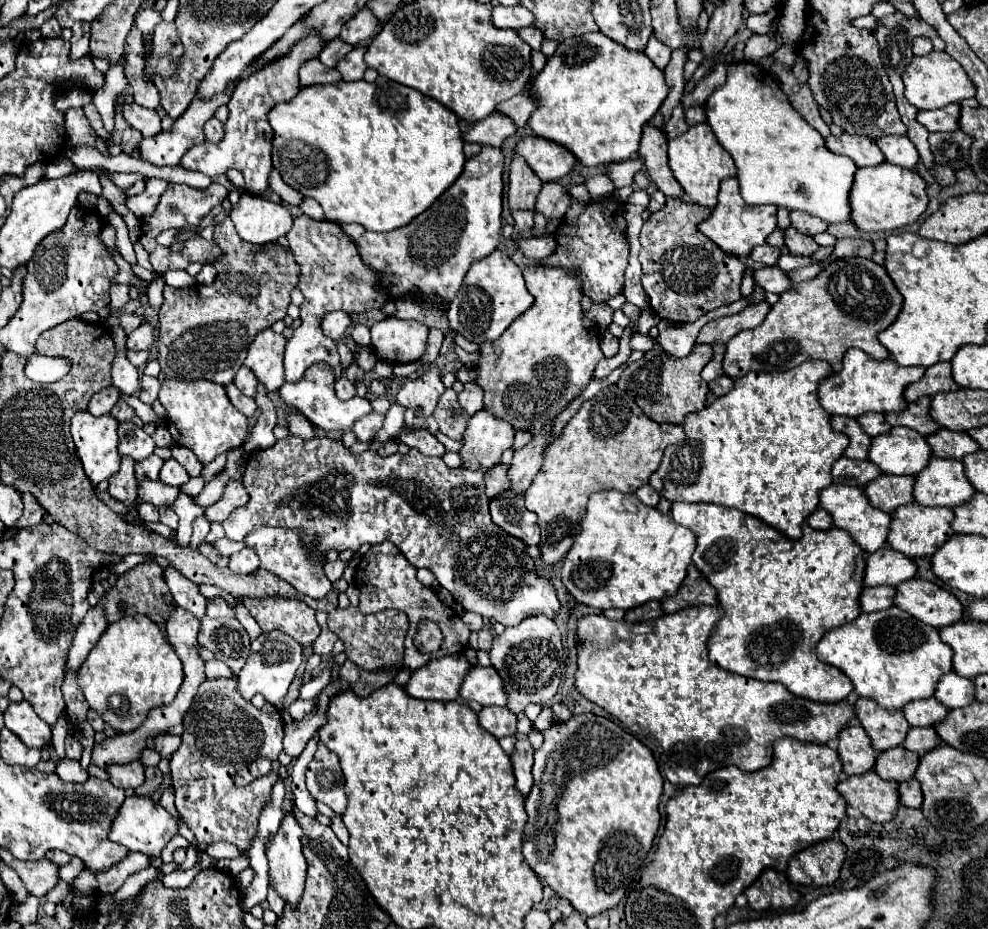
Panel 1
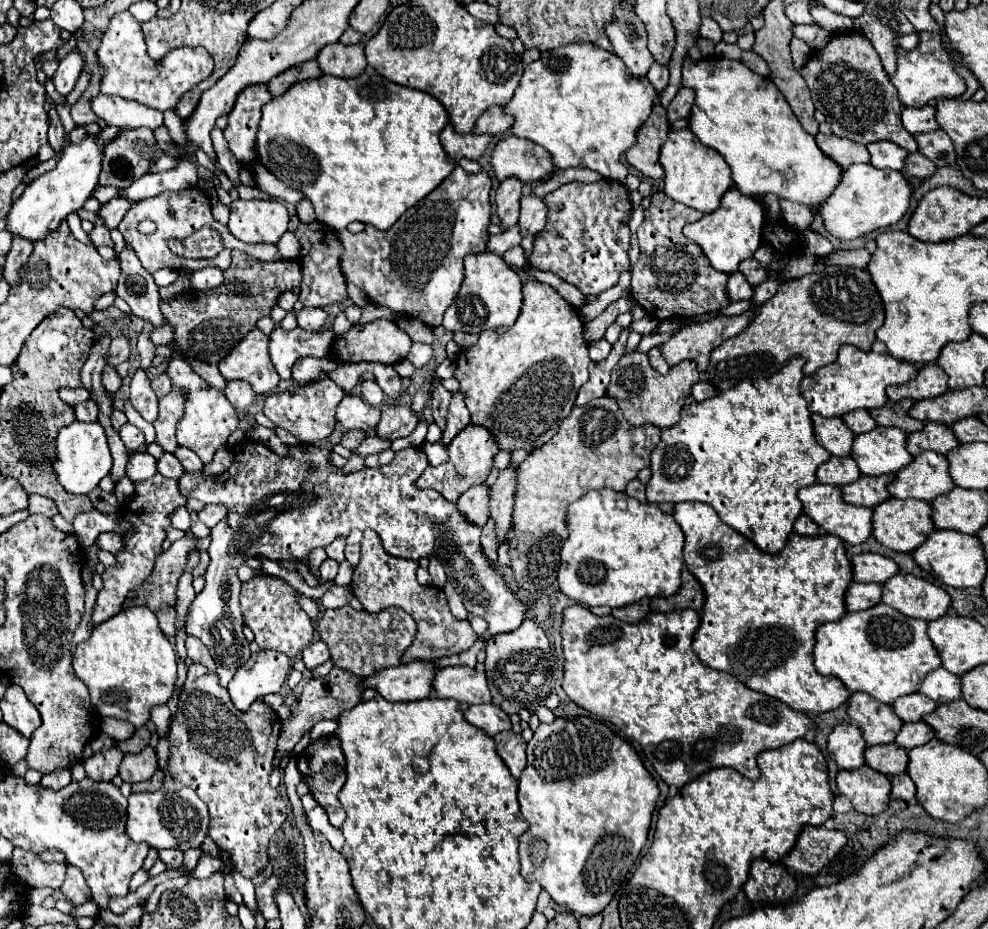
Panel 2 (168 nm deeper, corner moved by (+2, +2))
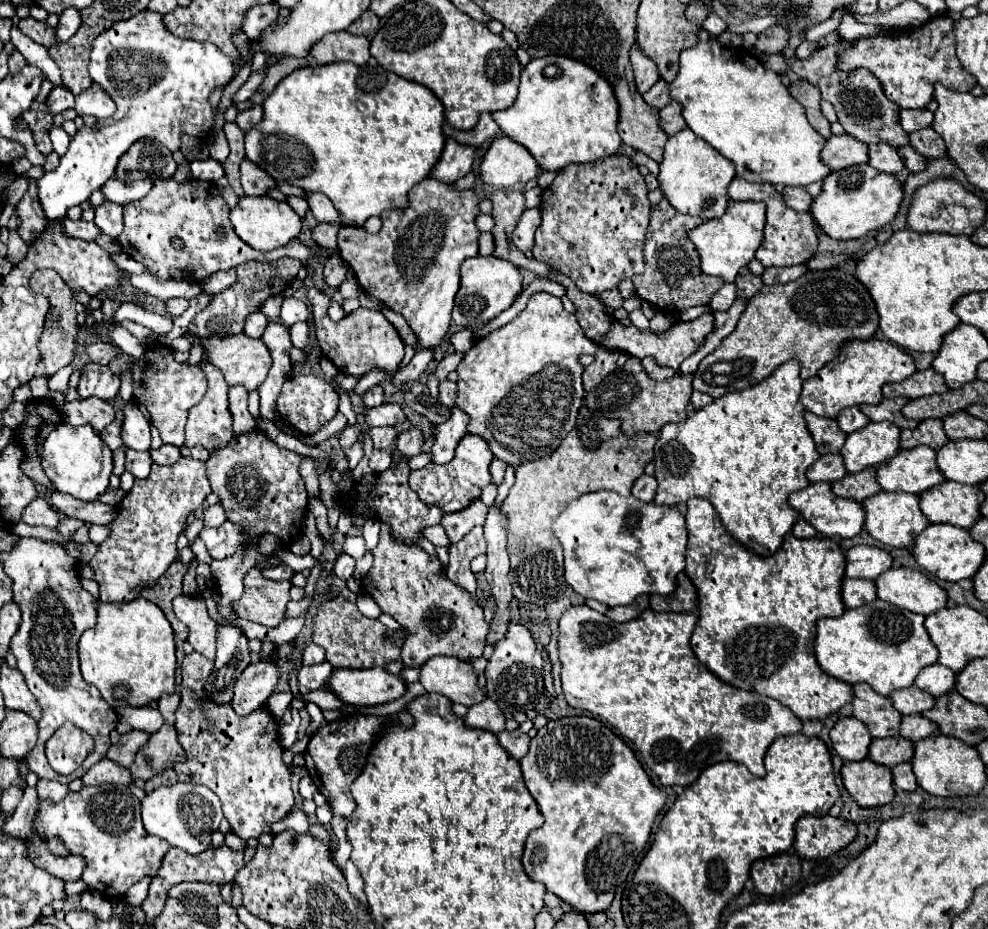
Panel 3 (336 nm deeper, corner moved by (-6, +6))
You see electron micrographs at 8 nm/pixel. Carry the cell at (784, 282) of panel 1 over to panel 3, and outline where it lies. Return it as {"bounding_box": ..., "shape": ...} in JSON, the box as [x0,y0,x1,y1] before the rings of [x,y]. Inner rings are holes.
{"bounding_box":[710,282,736,310],"shape":[[[732,282],[732,284],[724,284],[716,294],[714,294],[714,298],[712,298],[712,302],[710,302],[710,306],[714,308],[714,310],[728,310],[732,304],[734,304],[734,300],[736,300],[736,284]]]}

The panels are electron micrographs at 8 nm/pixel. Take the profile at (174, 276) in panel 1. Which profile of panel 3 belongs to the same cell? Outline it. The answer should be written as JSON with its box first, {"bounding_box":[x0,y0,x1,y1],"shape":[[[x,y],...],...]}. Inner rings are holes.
{"bounding_box":[110,252,146,274],"shape":[[[116,252],[116,254],[110,254],[112,260],[124,270],[124,272],[130,272],[130,274],[142,274],[146,272],[146,266],[142,262],[136,262],[132,256],[124,254],[124,252]]]}

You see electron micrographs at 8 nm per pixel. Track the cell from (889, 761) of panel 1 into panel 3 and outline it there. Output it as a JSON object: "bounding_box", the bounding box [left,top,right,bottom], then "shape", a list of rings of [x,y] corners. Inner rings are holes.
{"bounding_box":[870,736,914,768],"shape":[[[902,736],[892,738],[876,738],[870,744],[870,760],[876,764],[894,768],[902,762],[912,762],[914,756],[914,744]]]}

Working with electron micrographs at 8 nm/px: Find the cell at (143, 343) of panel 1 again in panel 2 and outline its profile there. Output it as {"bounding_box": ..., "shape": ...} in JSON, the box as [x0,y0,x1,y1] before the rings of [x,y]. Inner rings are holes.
{"bounding_box":[108,336,130,366],"shape":[[[118,336],[118,338],[112,338],[112,344],[108,348],[108,364],[110,366],[118,366],[122,364],[124,360],[128,360],[128,354],[130,354],[130,348],[128,348],[128,340],[124,336]]]}

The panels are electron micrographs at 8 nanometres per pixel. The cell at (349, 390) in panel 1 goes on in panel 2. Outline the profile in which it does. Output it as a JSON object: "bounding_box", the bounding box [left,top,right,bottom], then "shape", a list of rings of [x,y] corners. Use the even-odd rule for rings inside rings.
{"bounding_box":[264,376,344,444],"shape":[[[326,376],[326,378],[316,380],[316,382],[310,382],[308,386],[292,384],[282,392],[270,394],[266,398],[266,404],[264,404],[264,414],[276,426],[288,430],[298,440],[302,440],[304,444],[314,444],[314,442],[324,440],[332,434],[332,430],[336,426],[336,406],[340,404],[342,396],[344,396],[342,388]]]}

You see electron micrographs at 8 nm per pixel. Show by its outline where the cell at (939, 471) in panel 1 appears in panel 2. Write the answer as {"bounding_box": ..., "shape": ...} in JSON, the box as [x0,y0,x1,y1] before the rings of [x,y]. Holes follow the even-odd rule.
{"bounding_box":[888,452,954,502],"shape":[[[924,452],[914,456],[912,464],[900,468],[894,474],[894,482],[888,484],[888,492],[894,498],[916,498],[932,502],[936,496],[954,488],[948,474],[948,460],[936,452]]]}

